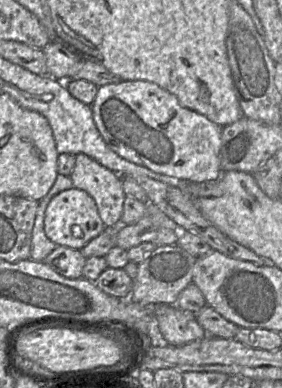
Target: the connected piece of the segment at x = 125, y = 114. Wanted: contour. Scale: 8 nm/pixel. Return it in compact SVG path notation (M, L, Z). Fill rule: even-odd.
M120 81L98 87L91 105L94 123L106 145L120 157L151 171L187 182L215 181L222 175L222 128L204 115L183 107L177 97L155 83Z

